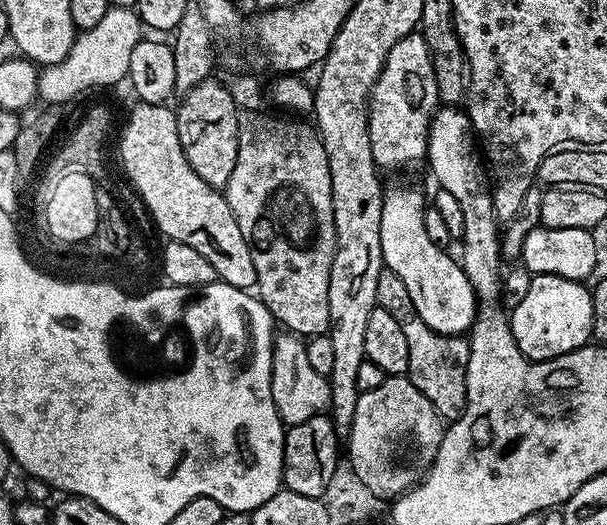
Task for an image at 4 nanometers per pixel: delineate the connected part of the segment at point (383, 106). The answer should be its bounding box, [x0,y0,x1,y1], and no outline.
[368,34,438,169]

